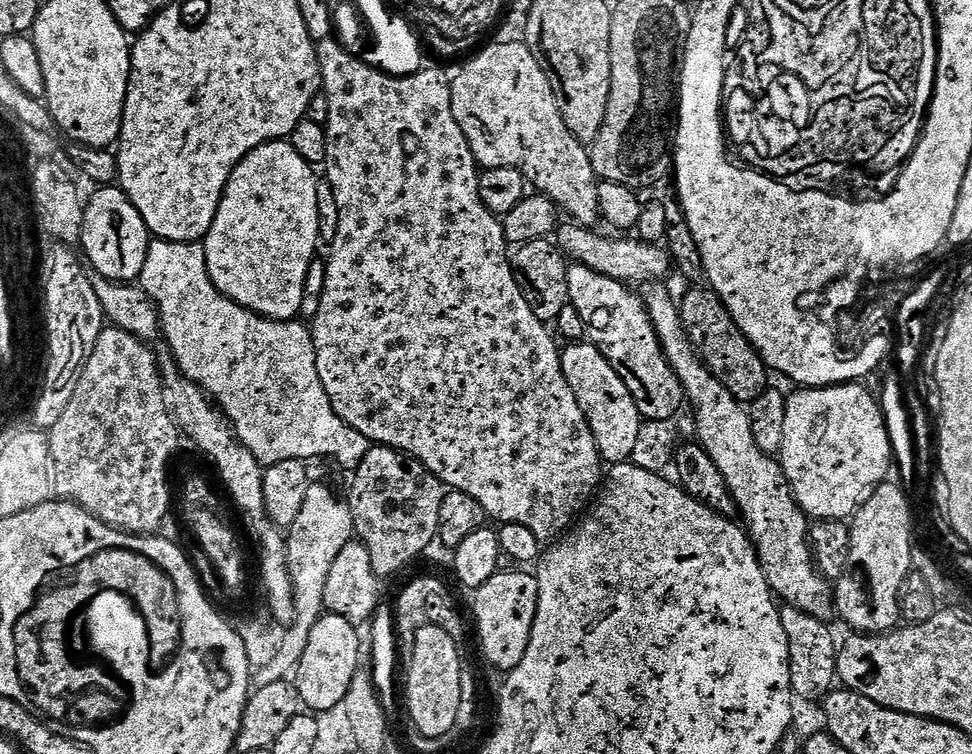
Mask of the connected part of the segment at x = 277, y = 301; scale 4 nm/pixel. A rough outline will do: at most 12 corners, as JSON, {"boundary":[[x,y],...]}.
{"boundary":[[287,139],[232,172],[202,244],[228,299],[294,320],[320,244]]}

